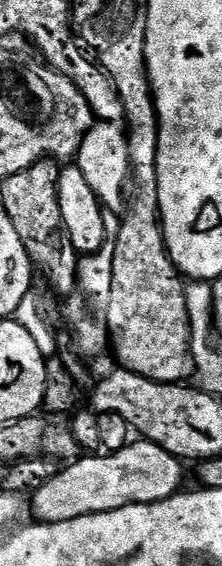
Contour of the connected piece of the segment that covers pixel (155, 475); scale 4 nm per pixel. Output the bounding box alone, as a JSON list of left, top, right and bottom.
[31,440,186,522]

